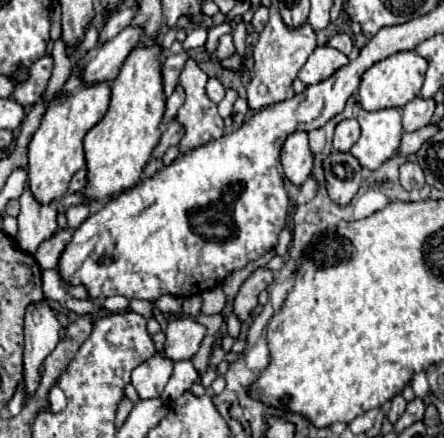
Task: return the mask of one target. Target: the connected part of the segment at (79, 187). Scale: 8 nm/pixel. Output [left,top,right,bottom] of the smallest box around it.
[68,168,88,192]

